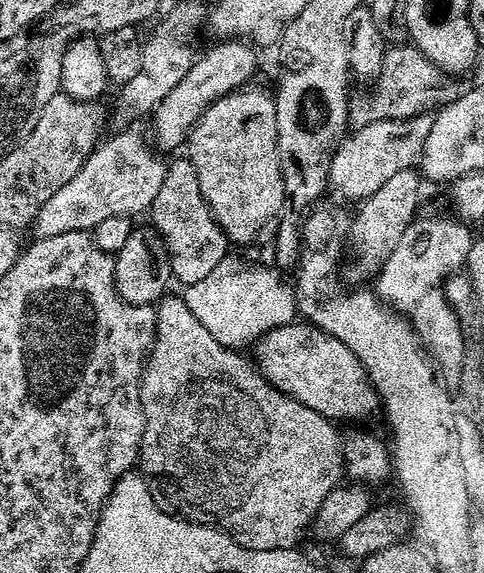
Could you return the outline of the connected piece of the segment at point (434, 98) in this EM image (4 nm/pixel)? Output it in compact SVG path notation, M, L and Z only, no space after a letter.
M392 44L381 63L381 71L370 86L368 97L352 96L349 101L349 121L355 129L381 119L409 119L413 115L438 111L453 103L465 91L458 76L445 72L429 60L416 45Z

